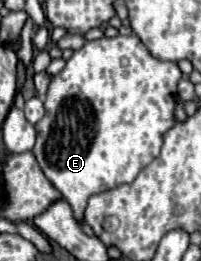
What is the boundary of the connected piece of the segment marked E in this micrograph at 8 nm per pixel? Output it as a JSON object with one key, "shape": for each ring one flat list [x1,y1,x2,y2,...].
{"shape":[[118,34,114,38,104,36,100,40,86,42,66,62,66,68,52,78,44,102,46,116,36,124,38,138,32,152,46,178,72,206,78,223,84,221,86,200,92,194,132,182,140,174,140,170,160,154,160,136,176,122,174,98,180,78,182,72,178,64,152,58,140,38,134,34]]}

